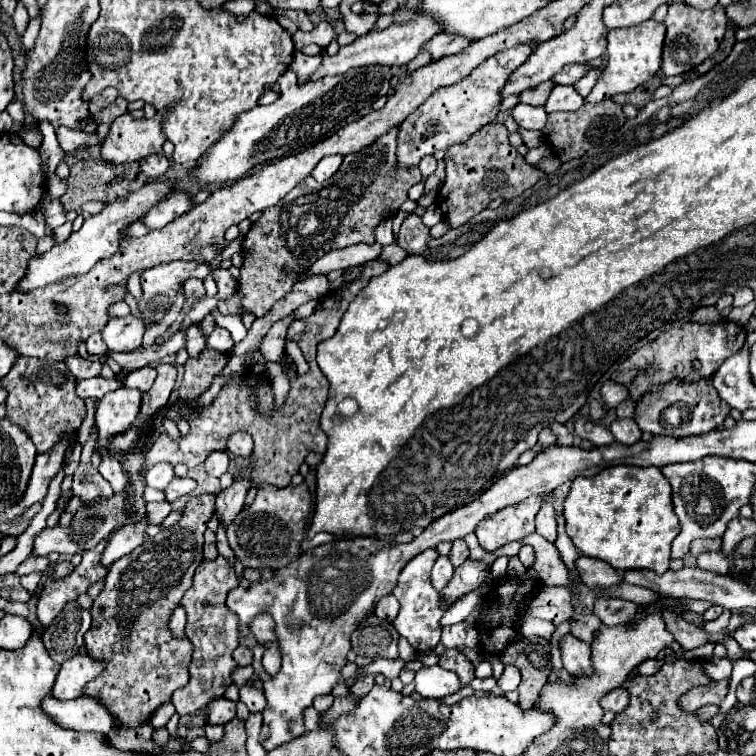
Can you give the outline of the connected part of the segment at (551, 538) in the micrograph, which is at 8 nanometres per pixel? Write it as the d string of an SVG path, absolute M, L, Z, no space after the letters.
M546 496L544 506L536 516L536 532L548 542L556 542L556 518L554 518L554 498Z

